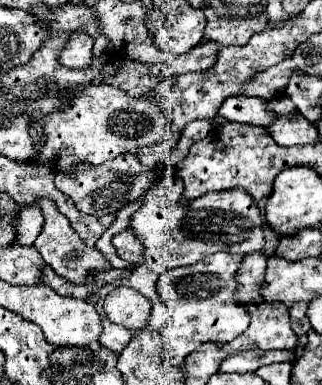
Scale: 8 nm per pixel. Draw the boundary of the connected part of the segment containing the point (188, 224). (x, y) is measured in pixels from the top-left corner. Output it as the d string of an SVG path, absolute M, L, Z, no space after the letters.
M168 176L164 178L154 190L150 190L144 198L142 208L132 216L132 230L136 232L136 238L142 240L144 244L144 262L138 264L128 278L120 278L118 282L104 284L100 288L100 302L96 304L96 310L100 314L102 322L102 334L98 342L112 350L112 352L122 352L124 346L130 342L136 332L112 324L102 308L102 302L108 292L112 292L116 286L130 286L144 294L152 302L152 314L150 314L150 330L160 330L162 324L166 324L166 306L162 304L158 292L156 292L156 280L162 272L178 268L178 266L188 266L196 264L208 254L216 252L228 252L228 254L250 254L258 252L264 248L264 232L262 232L262 216L260 210L250 198L248 192L242 188L232 188L232 190L222 190L222 192L210 192L206 196L200 196L198 200L192 200L188 206L180 202L182 194L182 180L178 176Z

